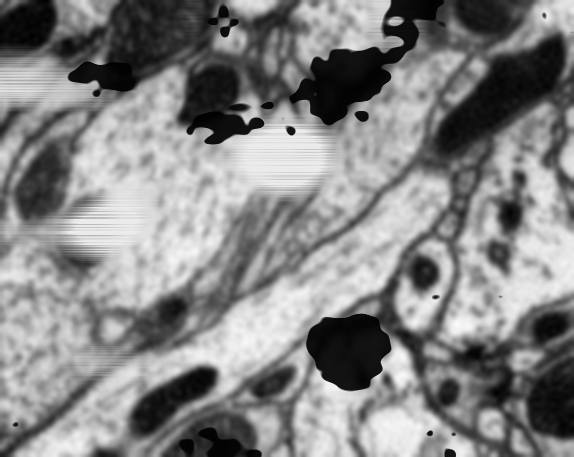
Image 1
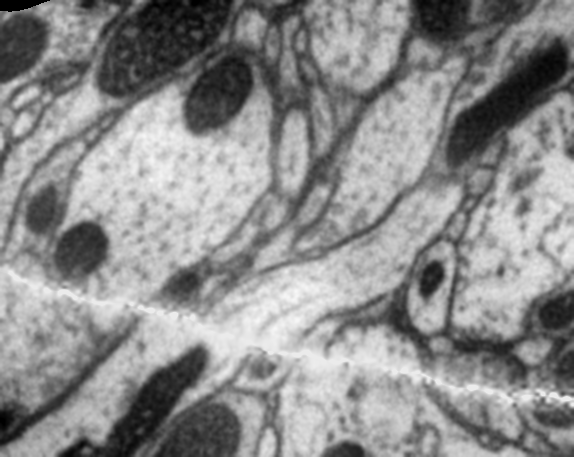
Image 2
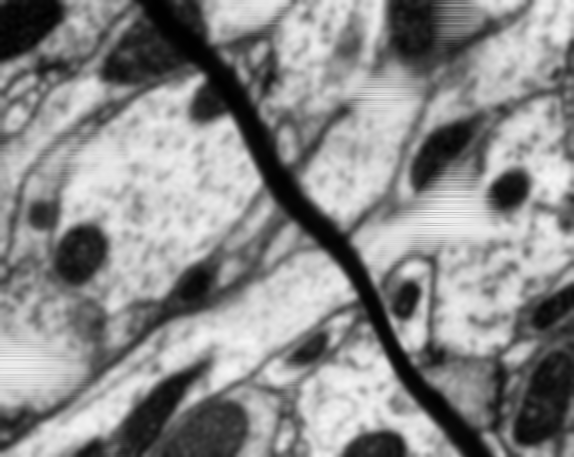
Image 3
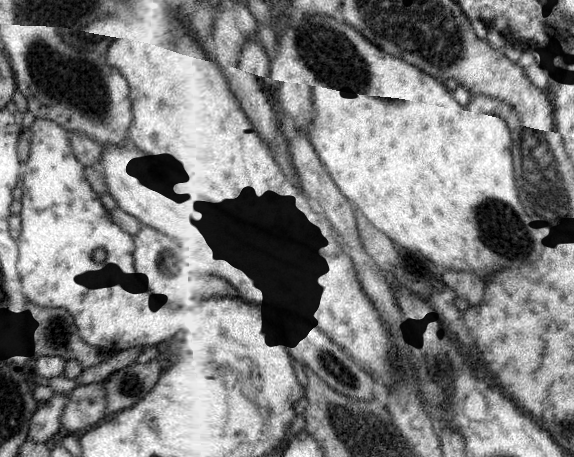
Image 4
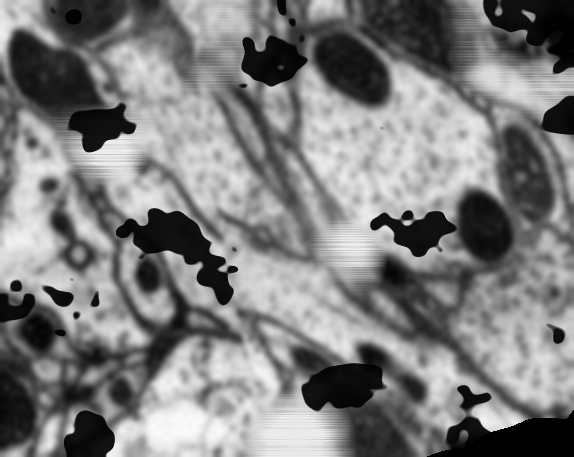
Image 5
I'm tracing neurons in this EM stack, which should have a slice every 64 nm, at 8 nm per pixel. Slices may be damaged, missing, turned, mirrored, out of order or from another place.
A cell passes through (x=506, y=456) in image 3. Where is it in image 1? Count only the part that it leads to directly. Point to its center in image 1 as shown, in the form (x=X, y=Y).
(x=489, y=425)

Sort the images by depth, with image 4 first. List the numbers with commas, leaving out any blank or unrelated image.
4, 5, 1, 2, 3

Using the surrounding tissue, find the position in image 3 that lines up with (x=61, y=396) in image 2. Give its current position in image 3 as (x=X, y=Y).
(x=72, y=399)

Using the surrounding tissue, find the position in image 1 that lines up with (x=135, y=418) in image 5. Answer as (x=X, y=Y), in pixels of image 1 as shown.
(x=434, y=418)

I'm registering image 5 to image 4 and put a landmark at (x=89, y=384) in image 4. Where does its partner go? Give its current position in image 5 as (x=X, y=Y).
(x=87, y=390)

